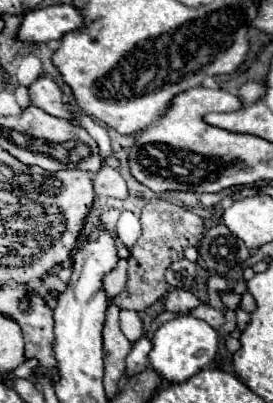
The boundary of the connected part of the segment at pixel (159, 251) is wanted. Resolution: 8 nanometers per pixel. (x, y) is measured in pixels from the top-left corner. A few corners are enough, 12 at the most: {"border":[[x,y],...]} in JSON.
{"border":[[152,198],[112,298],[142,312],[166,294],[166,270],[196,246],[204,220]]}

